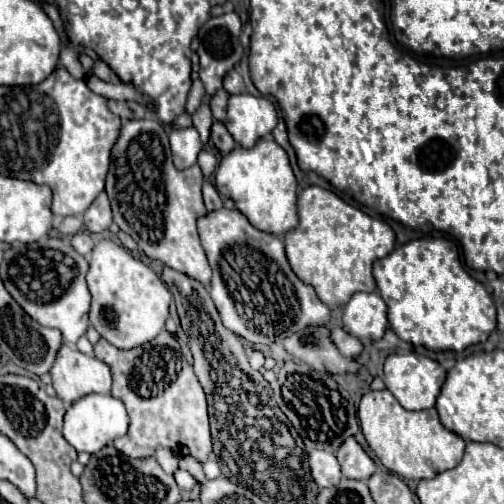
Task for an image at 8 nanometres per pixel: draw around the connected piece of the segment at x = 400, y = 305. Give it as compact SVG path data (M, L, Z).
M424 237L396 247L390 255L374 263L374 279L380 297L388 307L388 323L392 331L402 341L408 341L412 345L422 345L432 351L446 351L446 349L462 351L468 345L486 341L496 327L496 307L490 293L484 289L482 283L478 283L464 271L458 247L450 239Z

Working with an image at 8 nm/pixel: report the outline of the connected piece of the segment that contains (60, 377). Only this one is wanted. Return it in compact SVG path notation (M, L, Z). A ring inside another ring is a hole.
M62 343L50 375L58 397L66 403L74 403L88 393L110 393L112 387L110 367L68 343Z

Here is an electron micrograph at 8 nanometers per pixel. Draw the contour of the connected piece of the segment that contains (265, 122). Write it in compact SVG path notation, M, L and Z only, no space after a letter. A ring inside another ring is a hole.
M248 93L230 95L226 129L234 141L242 147L252 147L260 137L272 133L278 123L276 107L266 97L254 97Z

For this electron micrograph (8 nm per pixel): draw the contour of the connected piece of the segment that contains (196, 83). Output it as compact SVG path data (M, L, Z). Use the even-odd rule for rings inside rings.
M196 79L192 82L192 89L190 89L188 99L186 99L186 113L188 115L194 115L194 111L202 105L204 99L206 99L206 91L202 87L202 82Z

